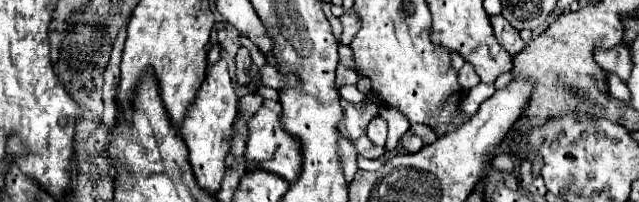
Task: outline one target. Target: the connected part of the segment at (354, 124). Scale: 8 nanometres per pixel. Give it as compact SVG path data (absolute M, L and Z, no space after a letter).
M341 100L341 106L343 106L343 122L339 122L339 132L343 138L351 142L359 140L365 134L371 118L379 114L379 106L373 102L369 102L367 106L355 106L351 102Z

